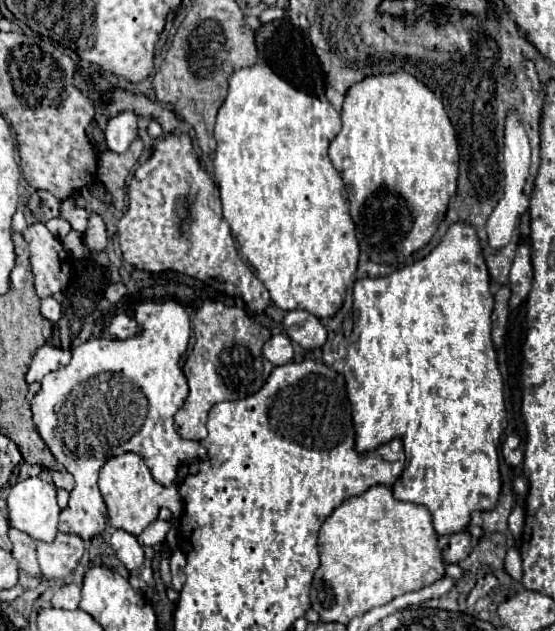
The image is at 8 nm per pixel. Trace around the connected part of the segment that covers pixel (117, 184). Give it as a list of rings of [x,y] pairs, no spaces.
[[[135,139],[133,145],[125,153],[111,153],[103,151],[99,157],[99,169],[97,177],[103,181],[107,191],[113,195],[113,205],[115,209],[123,211],[125,207],[125,179],[133,165],[137,163],[139,155],[143,151],[143,141]]]

